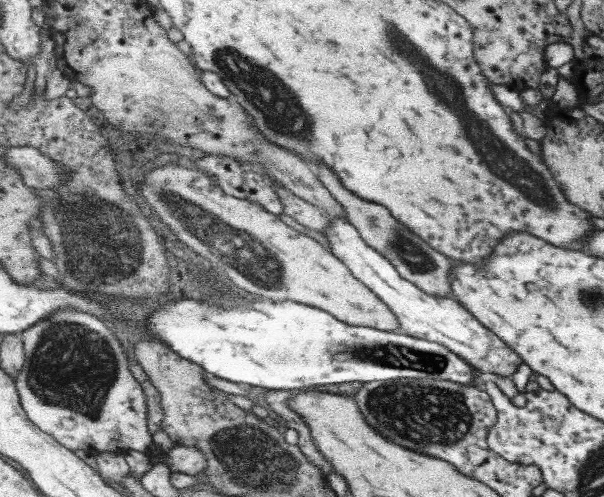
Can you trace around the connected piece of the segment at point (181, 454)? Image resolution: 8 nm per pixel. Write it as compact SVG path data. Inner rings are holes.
M175 445L167 452L169 458L169 472L195 475L208 468L208 460L205 453L199 448L189 445Z

